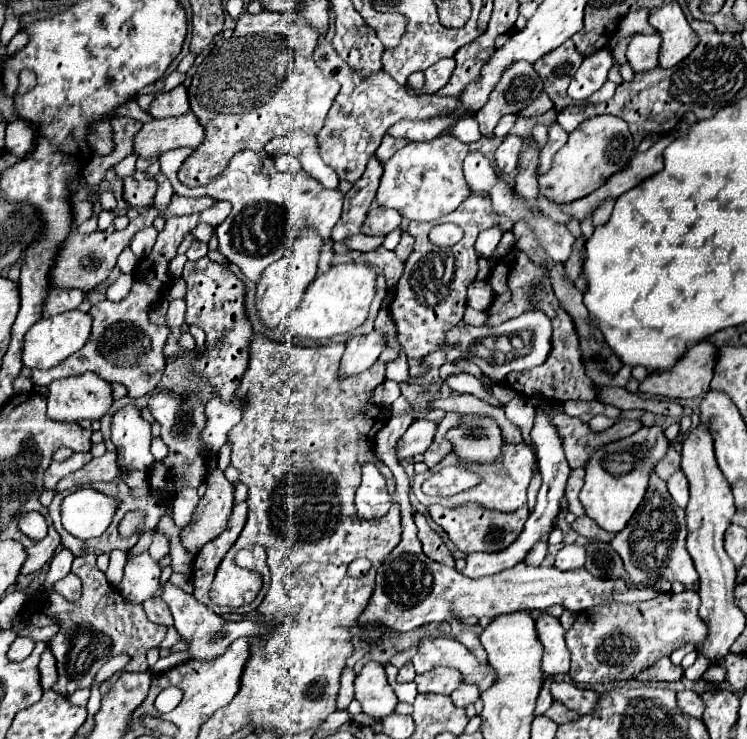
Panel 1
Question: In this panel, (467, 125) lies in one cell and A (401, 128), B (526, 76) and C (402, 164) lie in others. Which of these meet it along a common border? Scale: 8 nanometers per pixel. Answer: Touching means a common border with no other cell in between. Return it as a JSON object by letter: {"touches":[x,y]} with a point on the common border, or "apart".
{"A":{"touches":[451,126]},"B":{"touches":[479,125]},"C":{"touches":[456,138]}}

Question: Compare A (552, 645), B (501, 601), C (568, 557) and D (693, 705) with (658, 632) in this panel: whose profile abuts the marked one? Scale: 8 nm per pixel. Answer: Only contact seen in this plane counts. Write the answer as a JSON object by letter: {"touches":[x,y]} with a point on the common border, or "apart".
{"A":{"touches":[568,651]},"B":{"touches":[618,602]},"C":"apart","D":"apart"}

